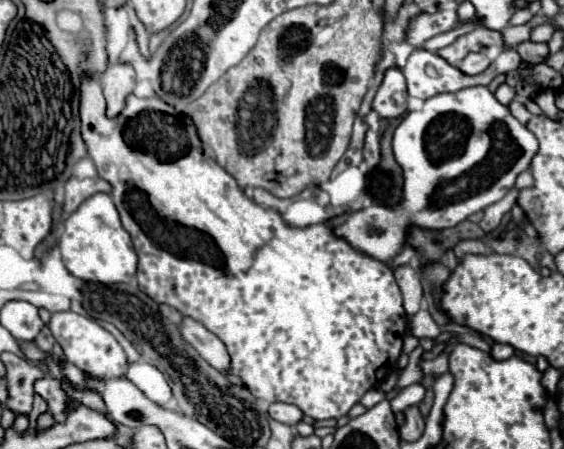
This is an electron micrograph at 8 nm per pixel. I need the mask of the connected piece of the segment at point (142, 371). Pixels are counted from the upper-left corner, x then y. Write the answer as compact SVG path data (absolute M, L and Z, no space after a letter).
M145 361L131 363L127 369L127 379L135 383L147 399L151 399L161 407L165 407L173 399L169 383L165 381L163 373L155 365L149 365Z

